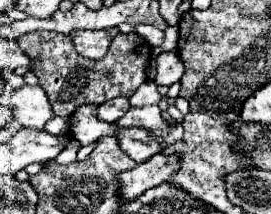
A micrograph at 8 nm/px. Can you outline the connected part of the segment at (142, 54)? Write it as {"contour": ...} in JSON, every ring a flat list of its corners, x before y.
{"contour":[[33,31,19,37,21,51,31,59,30,69,38,77,39,85,49,95,49,103,55,115,71,117,81,105,103,103,113,97,131,97,143,83,149,81,149,61,151,61,151,45,137,33,119,33,107,55,103,59,81,59,73,47,73,39,69,35,61,35,55,31]]}

